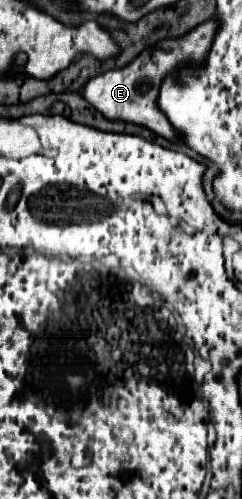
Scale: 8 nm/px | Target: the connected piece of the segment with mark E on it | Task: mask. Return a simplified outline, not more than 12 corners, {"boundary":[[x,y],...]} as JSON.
{"boundary":[[217,23],[97,75],[83,99],[111,121],[177,141],[157,107],[167,73],[203,61]]}

